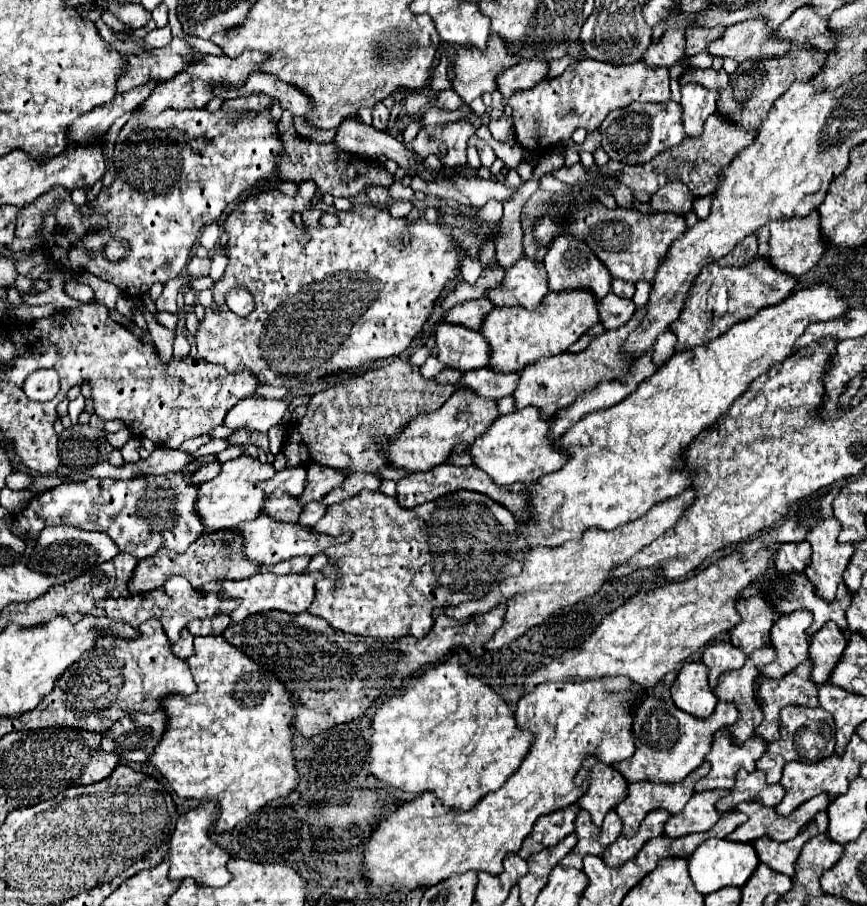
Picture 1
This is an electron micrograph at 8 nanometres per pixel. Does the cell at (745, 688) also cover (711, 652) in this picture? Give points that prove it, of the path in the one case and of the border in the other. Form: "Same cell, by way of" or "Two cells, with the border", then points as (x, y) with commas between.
Two cells, with the border (713, 690), (717, 688), (720, 677), (725, 672), (730, 672), (742, 668), (745, 665), (745, 662), (747, 661), (748, 655)

